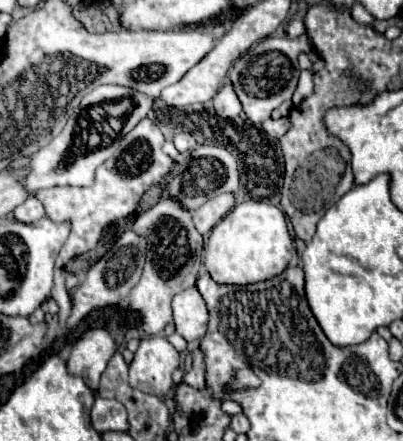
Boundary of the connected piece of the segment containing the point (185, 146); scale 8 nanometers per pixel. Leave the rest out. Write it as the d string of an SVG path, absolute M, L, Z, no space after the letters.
M178 133L178 135L174 137L174 145L176 145L176 149L178 149L180 153L184 153L184 151L194 149L194 147L196 147L196 141L194 141L194 137L192 137L190 133Z

